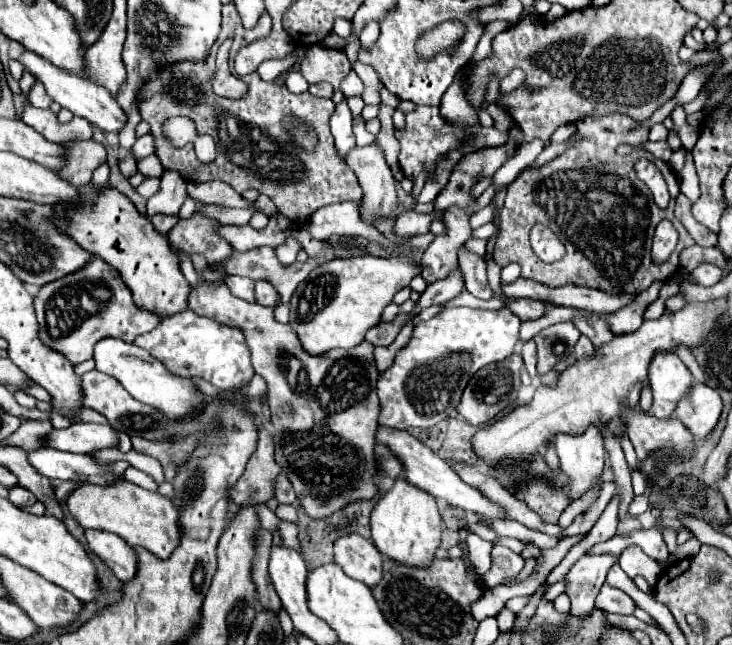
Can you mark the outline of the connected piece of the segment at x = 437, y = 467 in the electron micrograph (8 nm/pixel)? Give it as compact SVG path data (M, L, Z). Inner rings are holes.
M380 428L378 434L376 434L376 442L380 444L386 444L390 450L394 450L394 454L402 460L404 464L404 470L406 470L406 476L408 476L408 482L414 484L416 488L432 494L436 500L444 500L456 508L462 508L466 512L472 512L472 514L480 514L480 516L486 516L490 520L506 520L506 514L504 514L504 508L490 502L480 490L468 486L466 482L462 482L458 478L458 474L448 466L448 462L444 462L442 458L438 458L430 448L426 448L420 440L416 440L414 436L410 436L408 432L404 430L394 430L394 428Z

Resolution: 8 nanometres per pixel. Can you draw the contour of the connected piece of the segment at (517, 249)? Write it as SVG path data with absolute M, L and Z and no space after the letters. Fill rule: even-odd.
M608 114L602 118L584 118L578 124L578 134L580 140L570 142L570 148L558 156L556 160L552 160L550 164L538 168L538 170L524 170L510 186L508 186L508 194L500 212L500 236L496 238L496 246L494 246L494 260L504 268L510 262L518 262L522 266L522 278L530 278L536 280L540 284L546 284L550 288L556 286L564 286L564 284L576 284L576 286L588 286L588 288L596 288L602 290L606 294L640 294L642 290L646 290L652 282L656 280L668 280L674 278L680 272L680 264L678 264L678 256L684 248L694 246L694 240L690 238L690 234L686 232L686 228L682 226L682 222L674 216L674 198L680 194L680 186L678 180L674 176L674 172L668 168L666 162L652 158L650 154L646 154L640 144L648 140L648 128L638 128L632 130L632 126L638 124L632 118L626 118L624 114ZM618 144L630 144L636 150L630 156L618 156L616 154L616 146ZM638 158L646 158L650 162L656 164L656 168L662 172L668 190L670 190L670 206L666 210L658 208L652 200L650 190L646 188L646 184L642 180L638 180L636 172L634 172L634 162ZM660 220L670 220L678 234L678 248L672 252L672 258L668 258L662 264L656 264L650 256L652 252L652 236L654 230L658 226ZM534 224L546 224L552 228L552 232L562 240L562 244L566 246L566 256L564 260L552 262L552 264L544 264L532 250L530 250L530 228Z

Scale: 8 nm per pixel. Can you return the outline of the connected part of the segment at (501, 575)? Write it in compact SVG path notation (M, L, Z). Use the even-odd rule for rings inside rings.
M494 546L492 548L492 568L482 576L484 584L488 588L504 584L508 578L514 578L524 568L524 558L520 554L514 554L506 546Z

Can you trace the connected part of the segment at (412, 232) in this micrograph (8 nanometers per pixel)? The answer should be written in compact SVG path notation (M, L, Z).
M404 211L404 214L398 216L396 222L396 236L404 238L404 236L416 236L430 232L430 225L434 219L442 219L442 212L433 212L431 214L423 214L415 211Z

